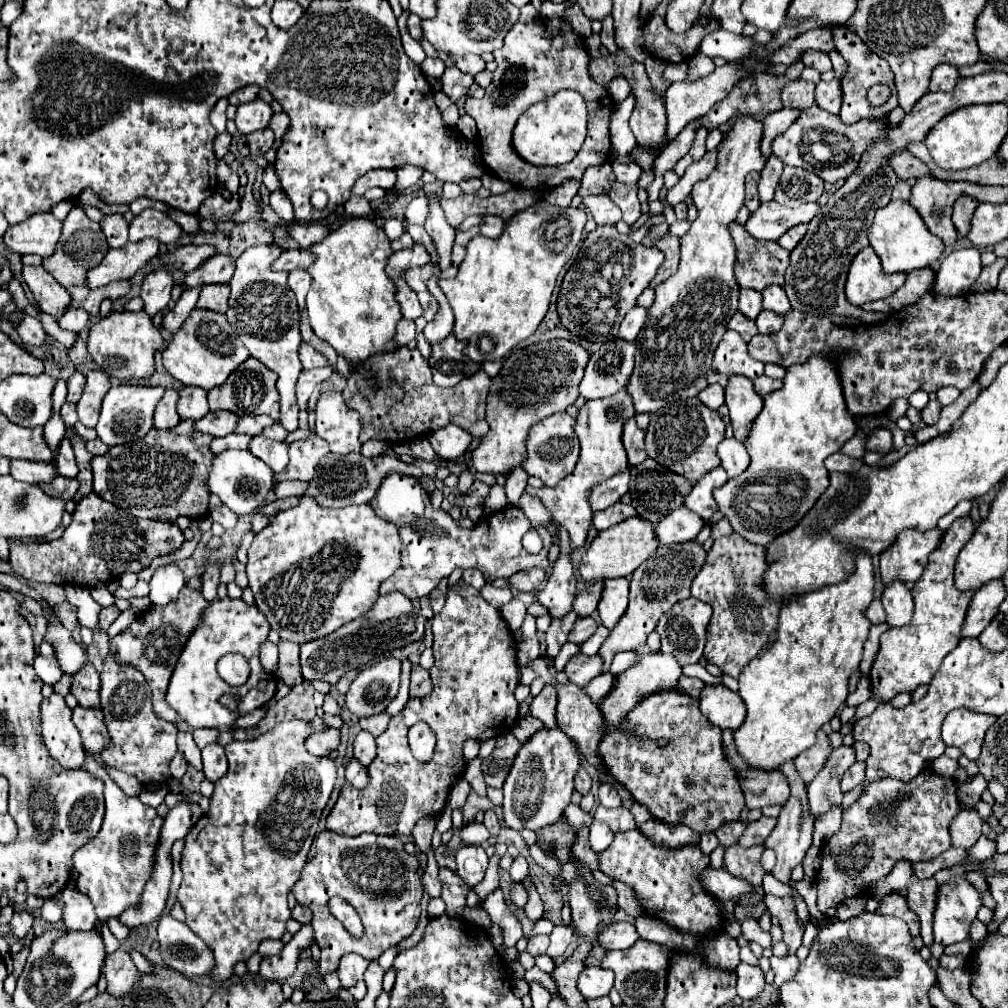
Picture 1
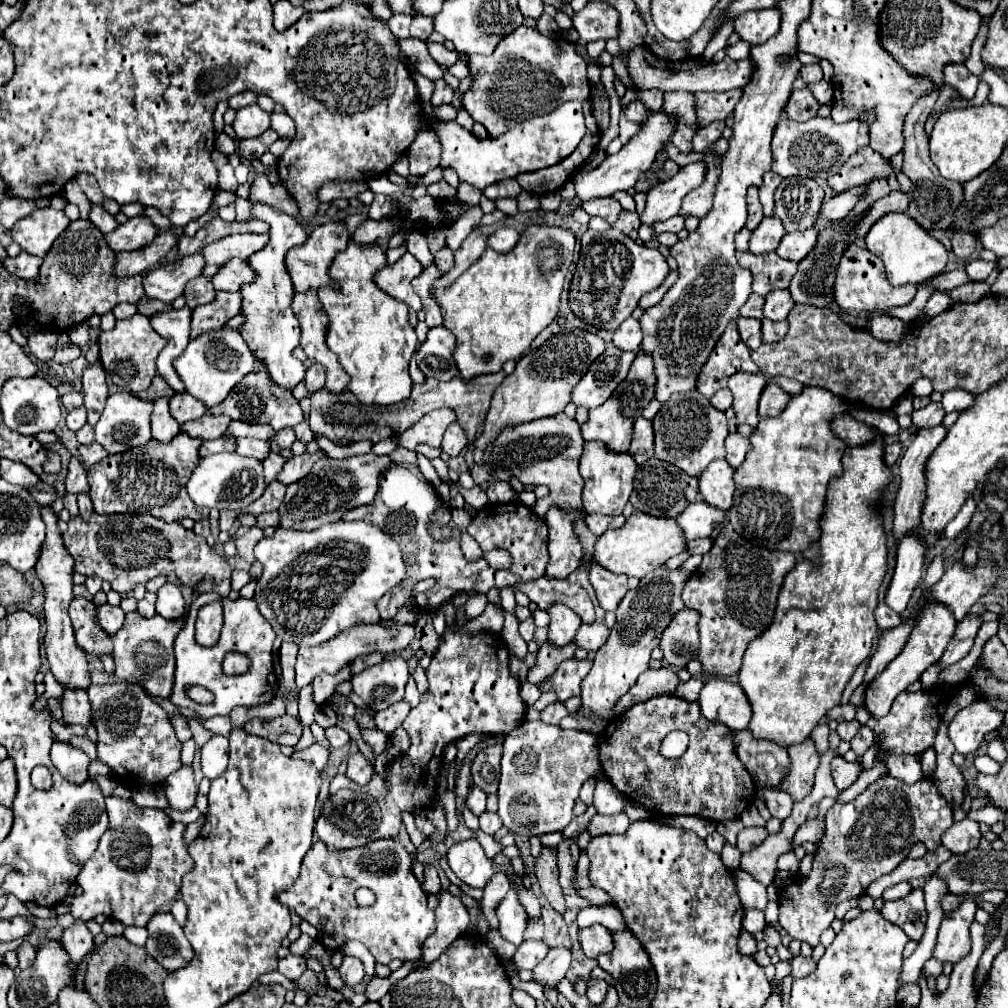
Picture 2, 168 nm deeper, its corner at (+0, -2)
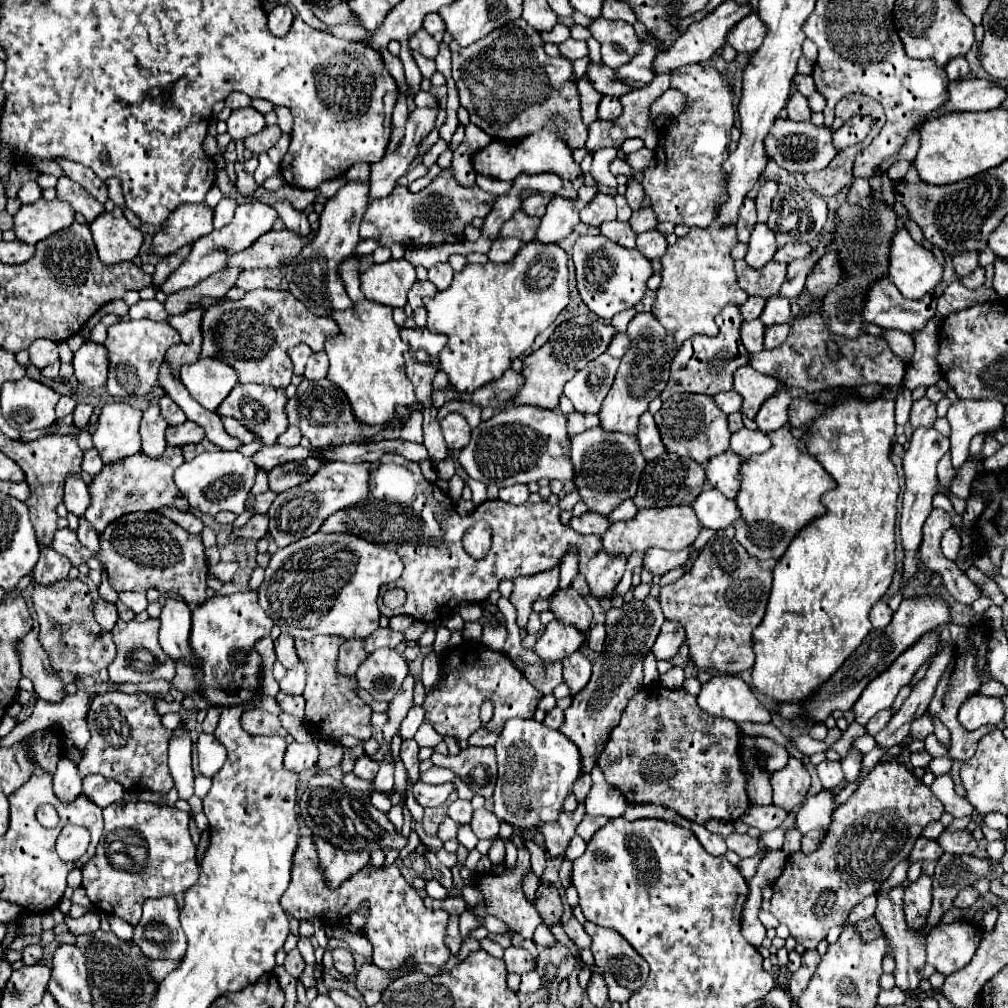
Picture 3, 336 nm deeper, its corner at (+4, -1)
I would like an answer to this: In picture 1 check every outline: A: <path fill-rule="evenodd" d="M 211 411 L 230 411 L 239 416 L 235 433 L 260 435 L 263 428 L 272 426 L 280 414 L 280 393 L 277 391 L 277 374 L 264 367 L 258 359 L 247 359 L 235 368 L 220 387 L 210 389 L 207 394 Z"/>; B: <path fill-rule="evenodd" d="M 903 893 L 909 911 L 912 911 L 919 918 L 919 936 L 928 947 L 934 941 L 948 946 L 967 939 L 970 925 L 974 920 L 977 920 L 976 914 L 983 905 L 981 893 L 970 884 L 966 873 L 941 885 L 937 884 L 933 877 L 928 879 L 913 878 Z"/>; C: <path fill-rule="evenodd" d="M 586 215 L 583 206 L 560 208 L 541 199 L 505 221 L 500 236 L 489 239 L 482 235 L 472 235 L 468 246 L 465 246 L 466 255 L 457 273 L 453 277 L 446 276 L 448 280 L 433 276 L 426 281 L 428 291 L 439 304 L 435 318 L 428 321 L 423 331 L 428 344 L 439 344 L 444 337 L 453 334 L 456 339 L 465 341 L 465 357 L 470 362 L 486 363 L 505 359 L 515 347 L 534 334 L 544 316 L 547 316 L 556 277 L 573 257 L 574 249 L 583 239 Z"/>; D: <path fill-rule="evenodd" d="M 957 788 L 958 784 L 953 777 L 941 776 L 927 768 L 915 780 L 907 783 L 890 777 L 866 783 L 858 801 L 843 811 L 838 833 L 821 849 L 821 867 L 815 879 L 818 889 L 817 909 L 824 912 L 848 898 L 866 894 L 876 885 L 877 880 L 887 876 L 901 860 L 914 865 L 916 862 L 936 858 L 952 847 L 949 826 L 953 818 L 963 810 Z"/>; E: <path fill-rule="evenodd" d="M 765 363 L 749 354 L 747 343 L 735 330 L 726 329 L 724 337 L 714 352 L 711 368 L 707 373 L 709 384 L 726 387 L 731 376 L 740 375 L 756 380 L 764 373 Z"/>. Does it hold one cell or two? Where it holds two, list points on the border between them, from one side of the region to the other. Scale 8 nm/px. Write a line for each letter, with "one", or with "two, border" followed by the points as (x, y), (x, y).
A: two, border (239, 417), (244, 414), (266, 414), (274, 421)
B: two, border (938, 884), (932, 915), (932, 934), (934, 940)
C: two, border (440, 277), (437, 280), (437, 285), (452, 310), (454, 317), (452, 324), (453, 333)
D: one
E: one

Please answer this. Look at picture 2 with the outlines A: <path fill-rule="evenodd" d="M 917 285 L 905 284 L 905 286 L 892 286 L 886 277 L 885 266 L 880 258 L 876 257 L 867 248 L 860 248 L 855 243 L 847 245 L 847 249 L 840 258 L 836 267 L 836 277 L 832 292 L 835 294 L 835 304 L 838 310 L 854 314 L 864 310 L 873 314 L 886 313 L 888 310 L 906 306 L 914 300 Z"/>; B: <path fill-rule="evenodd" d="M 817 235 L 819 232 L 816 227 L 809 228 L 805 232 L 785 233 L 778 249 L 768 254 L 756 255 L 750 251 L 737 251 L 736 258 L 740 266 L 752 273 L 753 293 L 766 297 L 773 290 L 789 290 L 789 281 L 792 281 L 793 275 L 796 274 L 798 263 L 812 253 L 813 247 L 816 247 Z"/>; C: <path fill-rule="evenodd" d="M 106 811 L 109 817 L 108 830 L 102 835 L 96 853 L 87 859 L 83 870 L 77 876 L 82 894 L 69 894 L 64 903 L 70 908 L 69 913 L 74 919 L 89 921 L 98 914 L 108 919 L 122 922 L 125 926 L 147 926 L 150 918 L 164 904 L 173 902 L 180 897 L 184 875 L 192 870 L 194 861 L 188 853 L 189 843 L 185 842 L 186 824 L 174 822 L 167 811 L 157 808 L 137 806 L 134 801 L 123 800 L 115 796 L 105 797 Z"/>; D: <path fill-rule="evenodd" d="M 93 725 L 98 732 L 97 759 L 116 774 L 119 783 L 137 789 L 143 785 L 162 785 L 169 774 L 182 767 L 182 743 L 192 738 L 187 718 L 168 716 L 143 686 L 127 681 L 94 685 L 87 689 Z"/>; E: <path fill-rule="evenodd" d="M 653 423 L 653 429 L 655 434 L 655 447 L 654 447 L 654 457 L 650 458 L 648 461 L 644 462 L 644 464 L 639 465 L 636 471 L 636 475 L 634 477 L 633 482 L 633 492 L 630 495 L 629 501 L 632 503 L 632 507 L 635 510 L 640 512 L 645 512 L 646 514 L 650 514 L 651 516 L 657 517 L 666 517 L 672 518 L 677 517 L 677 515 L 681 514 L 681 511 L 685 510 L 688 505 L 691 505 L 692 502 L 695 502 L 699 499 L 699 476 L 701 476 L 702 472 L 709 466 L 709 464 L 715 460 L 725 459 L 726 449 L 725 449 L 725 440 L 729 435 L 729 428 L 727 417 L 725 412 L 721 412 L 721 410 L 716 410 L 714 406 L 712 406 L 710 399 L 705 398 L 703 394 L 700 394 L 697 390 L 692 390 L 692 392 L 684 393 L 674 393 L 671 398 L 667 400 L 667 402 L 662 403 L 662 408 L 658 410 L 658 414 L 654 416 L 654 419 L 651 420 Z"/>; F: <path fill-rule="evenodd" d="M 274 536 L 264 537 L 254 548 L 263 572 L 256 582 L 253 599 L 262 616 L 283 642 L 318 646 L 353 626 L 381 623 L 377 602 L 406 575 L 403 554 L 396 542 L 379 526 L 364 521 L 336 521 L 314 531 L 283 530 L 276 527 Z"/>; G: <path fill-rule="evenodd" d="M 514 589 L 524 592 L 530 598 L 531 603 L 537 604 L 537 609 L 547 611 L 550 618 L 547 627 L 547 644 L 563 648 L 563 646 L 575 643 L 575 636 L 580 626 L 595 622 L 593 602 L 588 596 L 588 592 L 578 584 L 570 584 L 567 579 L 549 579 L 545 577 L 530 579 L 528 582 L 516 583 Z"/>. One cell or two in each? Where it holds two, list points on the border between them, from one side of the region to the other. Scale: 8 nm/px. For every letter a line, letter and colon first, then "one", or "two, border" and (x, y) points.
A: one
B: two, border (775, 253), (786, 259), (797, 263)
C: one
D: two, border (169, 716), (168, 720), (177, 739), (181, 743)
E: two, border (654, 457), (668, 461), (690, 475), (698, 477)
F: one
G: two, border (546, 610), (554, 603), (567, 605), (583, 623)

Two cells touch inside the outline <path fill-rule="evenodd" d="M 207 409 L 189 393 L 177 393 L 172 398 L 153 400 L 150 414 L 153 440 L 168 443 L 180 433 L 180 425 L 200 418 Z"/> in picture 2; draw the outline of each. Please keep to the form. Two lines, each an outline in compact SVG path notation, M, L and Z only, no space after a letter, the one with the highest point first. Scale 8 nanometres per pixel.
M177 393L169 399L169 410L178 424L184 424L200 418L207 409L200 400L189 393Z
M160 397L153 400L150 414L151 435L153 440L168 443L180 433L180 425L169 410L169 398Z

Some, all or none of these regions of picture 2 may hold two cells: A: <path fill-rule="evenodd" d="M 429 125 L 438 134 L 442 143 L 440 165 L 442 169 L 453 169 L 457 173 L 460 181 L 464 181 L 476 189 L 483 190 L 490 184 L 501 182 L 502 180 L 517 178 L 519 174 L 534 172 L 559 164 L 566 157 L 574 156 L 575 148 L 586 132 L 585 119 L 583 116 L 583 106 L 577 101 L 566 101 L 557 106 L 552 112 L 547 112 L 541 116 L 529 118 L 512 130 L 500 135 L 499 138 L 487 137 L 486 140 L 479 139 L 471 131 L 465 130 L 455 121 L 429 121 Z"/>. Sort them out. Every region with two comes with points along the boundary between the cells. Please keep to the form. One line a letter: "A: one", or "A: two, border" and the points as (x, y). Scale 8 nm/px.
A: one

